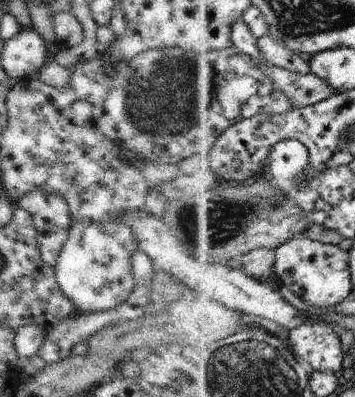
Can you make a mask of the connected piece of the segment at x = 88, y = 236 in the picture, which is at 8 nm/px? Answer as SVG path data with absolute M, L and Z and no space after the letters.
M74 223L55 266L55 279L78 312L105 311L122 304L135 289L131 256L138 249L137 236L128 223Z

